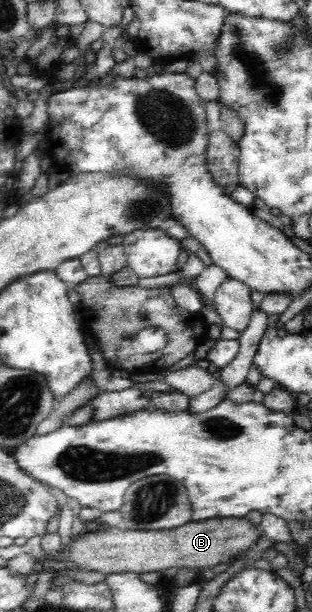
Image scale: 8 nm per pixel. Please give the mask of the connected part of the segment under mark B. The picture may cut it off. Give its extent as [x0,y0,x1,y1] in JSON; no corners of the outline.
[69,517,263,575]

